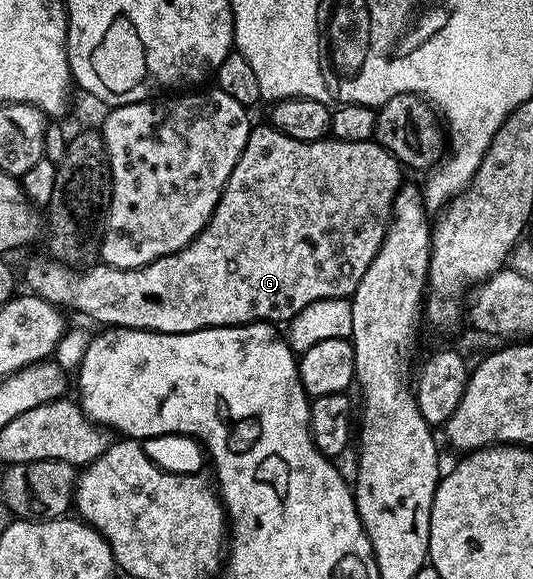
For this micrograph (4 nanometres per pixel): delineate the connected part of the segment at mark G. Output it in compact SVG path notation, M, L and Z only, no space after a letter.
M262 123L262 125L255 124L248 135L248 143L244 143L244 151L240 155L240 159L236 163L236 167L232 167L232 175L228 175L228 183L224 187L224 191L220 195L220 199L216 203L214 213L210 216L210 221L199 231L195 237L191 239L187 245L180 251L176 251L172 255L164 255L160 259L156 259L152 263L148 263L139 269L121 269L120 267L112 267L111 265L104 265L95 263L89 267L83 268L81 271L75 271L71 266L63 265L61 261L55 261L49 256L43 255L38 257L35 261L30 261L26 265L26 270L20 273L21 280L26 280L26 285L33 296L44 299L48 303L61 307L63 310L75 309L78 313L87 313L94 321L99 321L99 326L113 327L115 329L147 329L148 331L156 331L157 333L191 333L197 329L219 329L225 325L251 325L254 321L268 321L271 323L289 323L293 317L300 311L304 311L304 307L308 307L308 303L316 303L320 299L332 299L333 297L349 298L356 291L356 287L360 283L360 279L364 279L364 271L368 271L368 263L372 263L372 259L376 259L376 251L380 251L380 245L384 243L384 235L388 231L388 223L392 215L392 203L396 199L398 189L404 184L403 166L398 164L394 156L384 148L383 145L378 144L377 141L371 139L368 141L361 141L360 143L344 143L343 141L336 141L333 139L323 139L314 142L302 142L300 139L294 139L288 135L284 135L280 131L276 131L269 123Z

